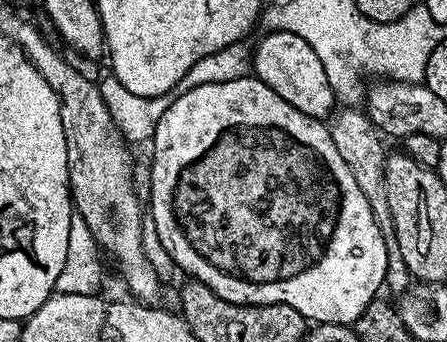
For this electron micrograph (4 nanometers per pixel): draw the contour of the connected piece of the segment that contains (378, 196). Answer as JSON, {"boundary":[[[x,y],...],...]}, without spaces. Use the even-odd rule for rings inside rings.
{"boundary":[[[357,107],[338,108],[332,114],[328,127],[335,148],[339,150],[339,155],[343,155],[343,163],[347,163],[347,167],[351,167],[351,173],[354,175],[360,191],[363,192],[363,195],[371,204],[372,214],[375,215],[375,221],[379,223],[381,234],[384,235],[388,251],[387,275],[385,276],[386,288],[395,291],[394,293],[404,292],[409,288],[411,278],[406,263],[403,262],[403,255],[399,252],[398,240],[395,239],[393,220],[387,202],[385,183],[387,149],[383,147],[382,136],[374,127],[368,114]]]}

